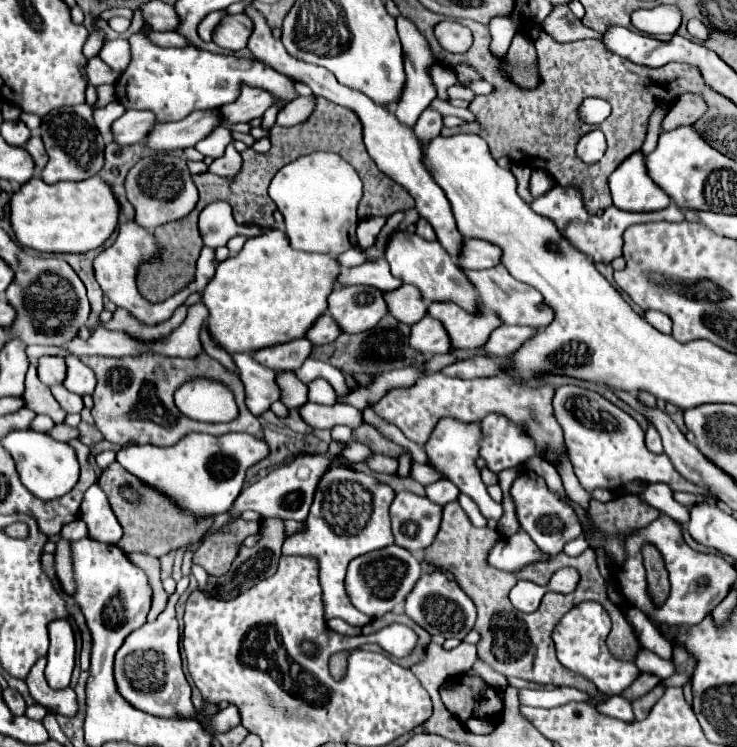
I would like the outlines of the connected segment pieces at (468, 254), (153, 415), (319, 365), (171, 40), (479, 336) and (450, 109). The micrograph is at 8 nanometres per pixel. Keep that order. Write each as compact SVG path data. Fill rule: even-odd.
M468 238L462 244L456 264L462 270L484 270L484 268L492 268L492 266L500 264L500 256L502 256L502 250L498 246L494 246L486 240Z
M206 354L194 360L166 358L166 356L138 356L138 358L80 356L80 362L86 362L86 366L94 370L96 380L98 380L94 396L92 396L94 398L94 408L92 408L94 426L102 432L106 440L120 444L120 448L126 448L132 444L170 446L190 432L206 432L212 436L222 436L228 432L246 432L246 434L254 434L254 438L264 438L258 418L246 410L244 386L240 378L236 374L230 374L224 366L220 366L216 360L212 360ZM196 376L214 378L230 386L230 392L234 394L234 400L238 402L238 418L234 422L206 424L206 422L186 418L184 414L178 414L174 406L174 390L178 390L182 382L188 382L190 378L196 378Z
M308 358L302 368L296 372L296 376L304 382L304 384L310 384L312 380L316 378L324 378L330 382L330 386L336 390L336 394L342 398L346 394L350 394L350 388L344 380L344 376L340 374L340 370L336 370L334 366L326 364L326 362L320 362L320 360L314 360L314 358Z
M146 32L146 36L150 38L150 42L154 42L156 46L162 46L162 48L188 44L180 34L174 34L174 32Z
M450 302L430 304L428 316L442 322L450 336L450 344L456 350L480 348L488 340L492 330L502 324L494 312L482 312L478 316L472 316Z
M434 98L434 102L432 102L432 110L438 110L442 116L460 116L460 118L464 118L464 120L474 120L474 116L472 116L472 112L470 110L464 110L464 108L454 108L454 106L450 106L446 100L440 100L440 98Z

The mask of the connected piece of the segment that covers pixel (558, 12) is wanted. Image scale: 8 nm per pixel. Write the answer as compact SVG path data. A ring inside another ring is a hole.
M554 6L554 10L544 18L542 22L544 30L558 42L570 42L570 40L602 39L604 34L594 32L586 28L574 14L572 10L564 6Z

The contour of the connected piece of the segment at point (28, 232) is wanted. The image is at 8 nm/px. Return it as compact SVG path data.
M94 176L86 182L44 184L32 178L10 198L10 224L16 240L38 252L80 254L104 244L118 224L118 202L106 182Z

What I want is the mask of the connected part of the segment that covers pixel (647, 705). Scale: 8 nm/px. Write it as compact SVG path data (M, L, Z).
M656 686L654 690L650 690L650 694L644 694L642 698L634 698L632 708L634 708L634 720L644 720L648 716L648 712L652 710L652 706L656 704L656 700L662 696L664 688Z

